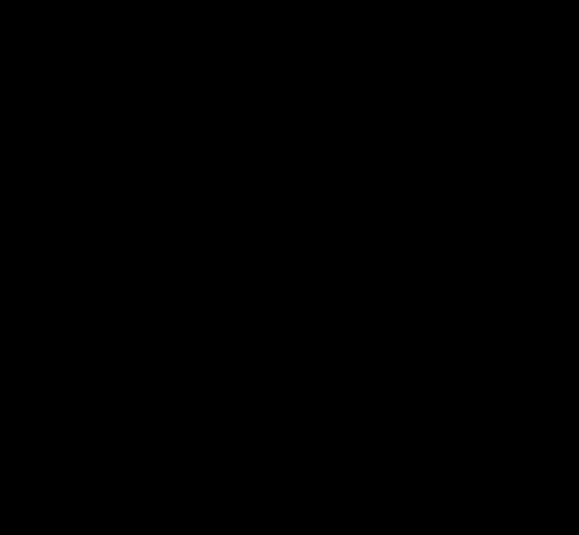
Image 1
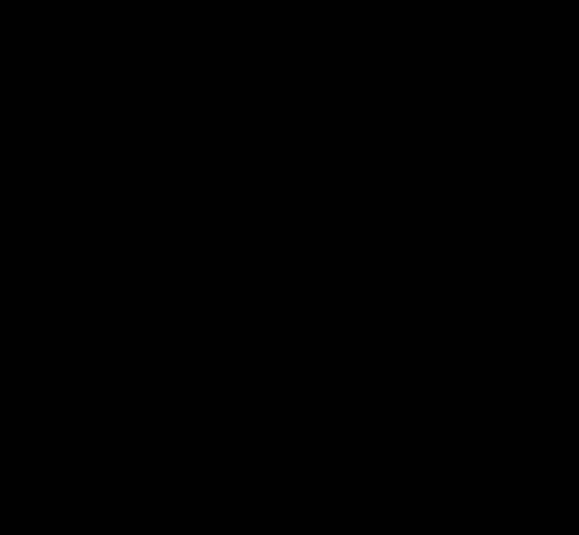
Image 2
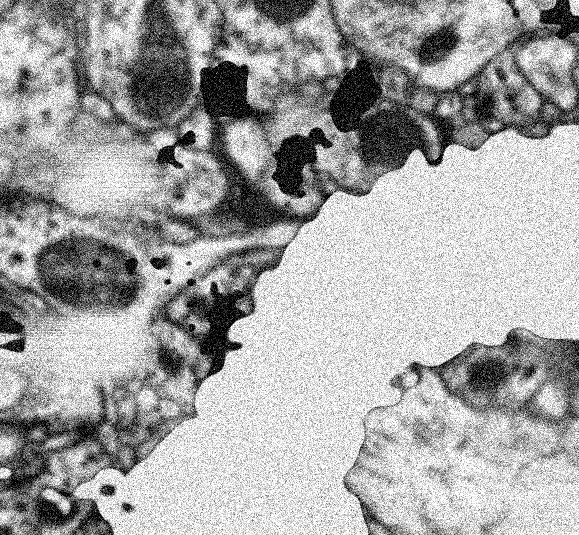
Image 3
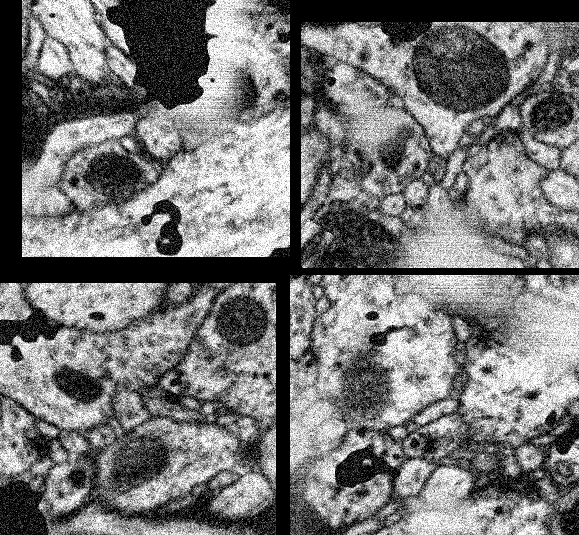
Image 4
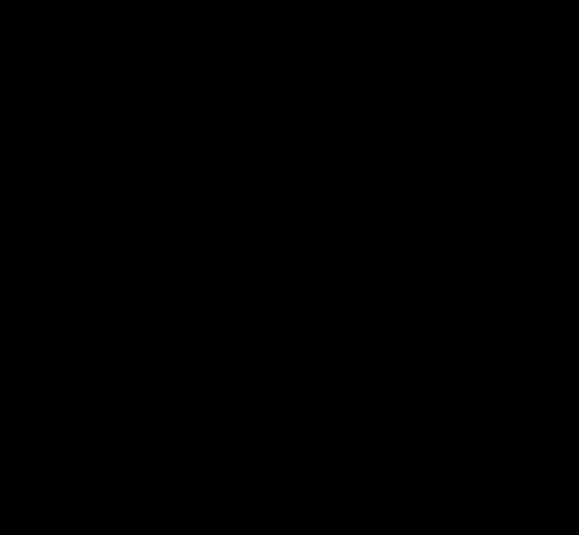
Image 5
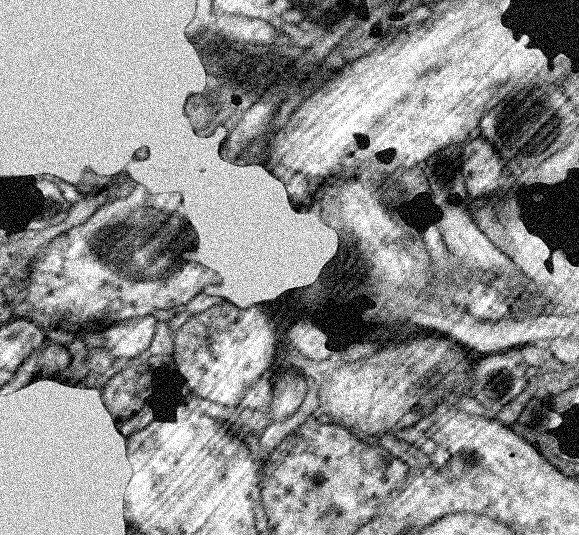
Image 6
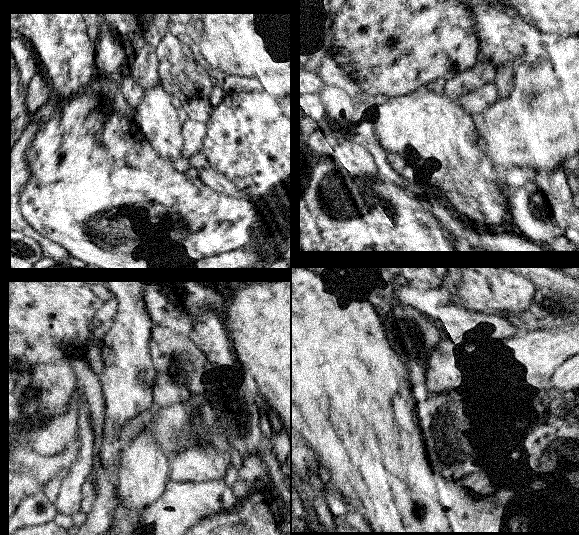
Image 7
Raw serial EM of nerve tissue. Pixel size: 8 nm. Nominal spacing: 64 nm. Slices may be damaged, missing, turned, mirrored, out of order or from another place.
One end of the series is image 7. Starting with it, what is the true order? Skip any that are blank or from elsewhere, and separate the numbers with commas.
7, 6, 4, 3

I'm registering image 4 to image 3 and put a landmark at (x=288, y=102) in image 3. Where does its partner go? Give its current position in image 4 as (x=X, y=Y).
(x=239, y=420)

